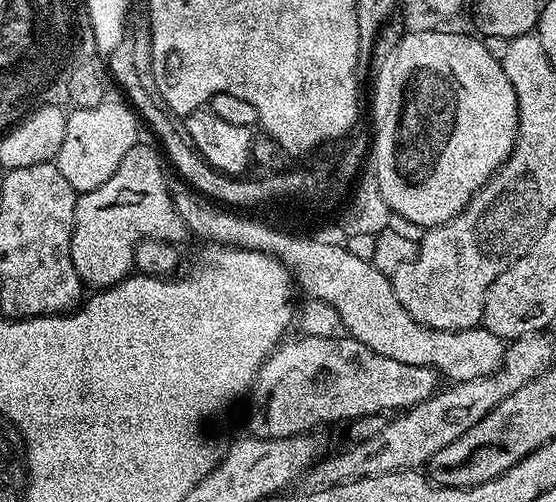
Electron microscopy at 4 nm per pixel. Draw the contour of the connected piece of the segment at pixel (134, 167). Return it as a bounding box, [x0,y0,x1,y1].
[72,145,182,289]

